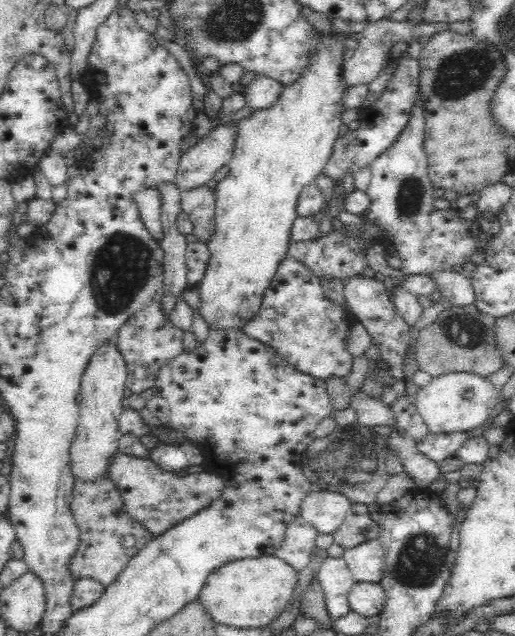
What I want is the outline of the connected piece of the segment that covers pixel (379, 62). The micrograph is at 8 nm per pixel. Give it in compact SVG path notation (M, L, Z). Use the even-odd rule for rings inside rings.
M385 19L376 23L369 23L365 26L362 33L359 34L359 44L355 47L353 55L344 62L343 80L346 81L348 87L353 85L369 84L371 80L377 78L379 73L391 63L391 49L400 42L409 44L414 40L422 40L421 36L412 37L414 25L409 21L391 21Z

